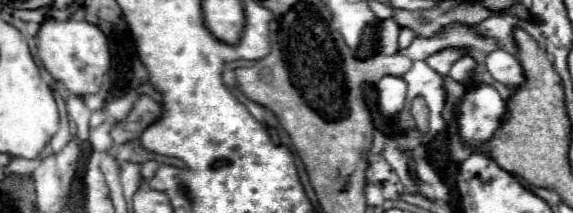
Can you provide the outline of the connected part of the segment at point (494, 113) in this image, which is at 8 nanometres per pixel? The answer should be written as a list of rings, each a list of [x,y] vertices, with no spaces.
[[[475,81],[457,111],[463,141],[469,145],[481,145],[489,141],[499,127],[501,115],[505,113],[505,101],[495,89]]]

